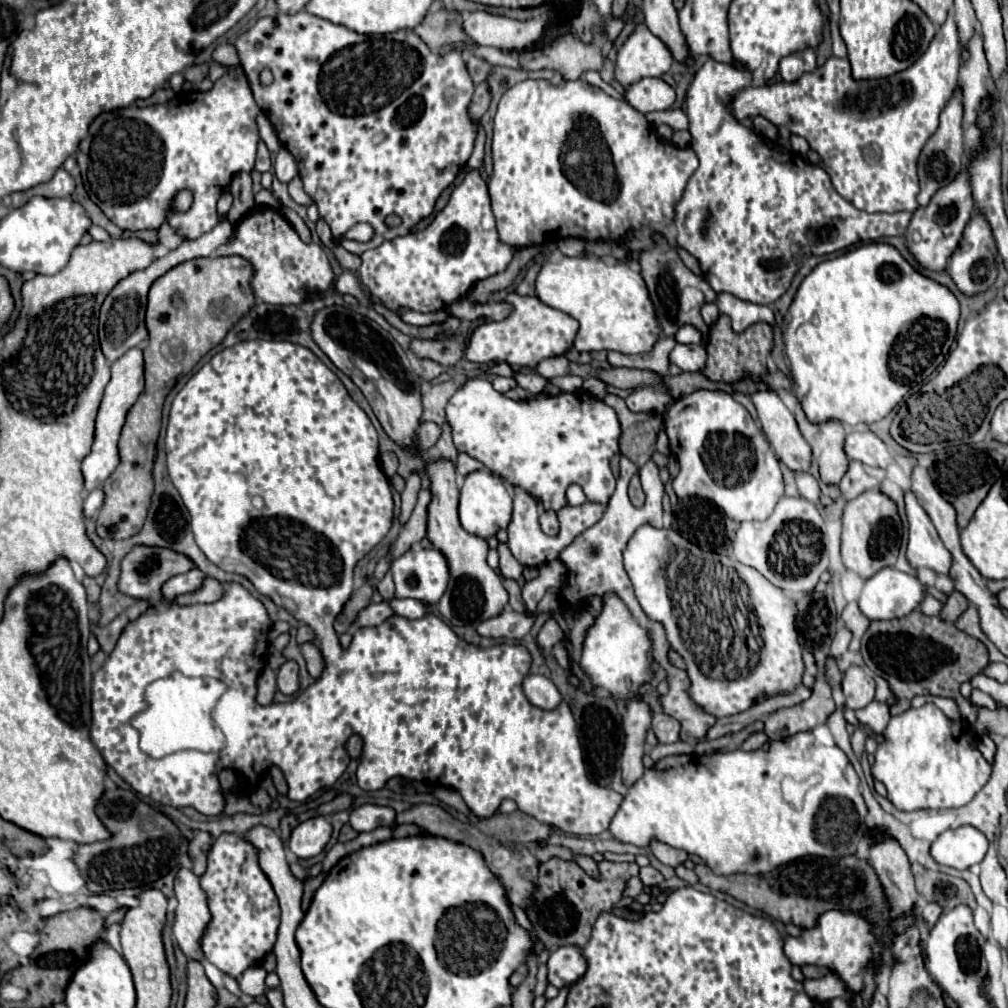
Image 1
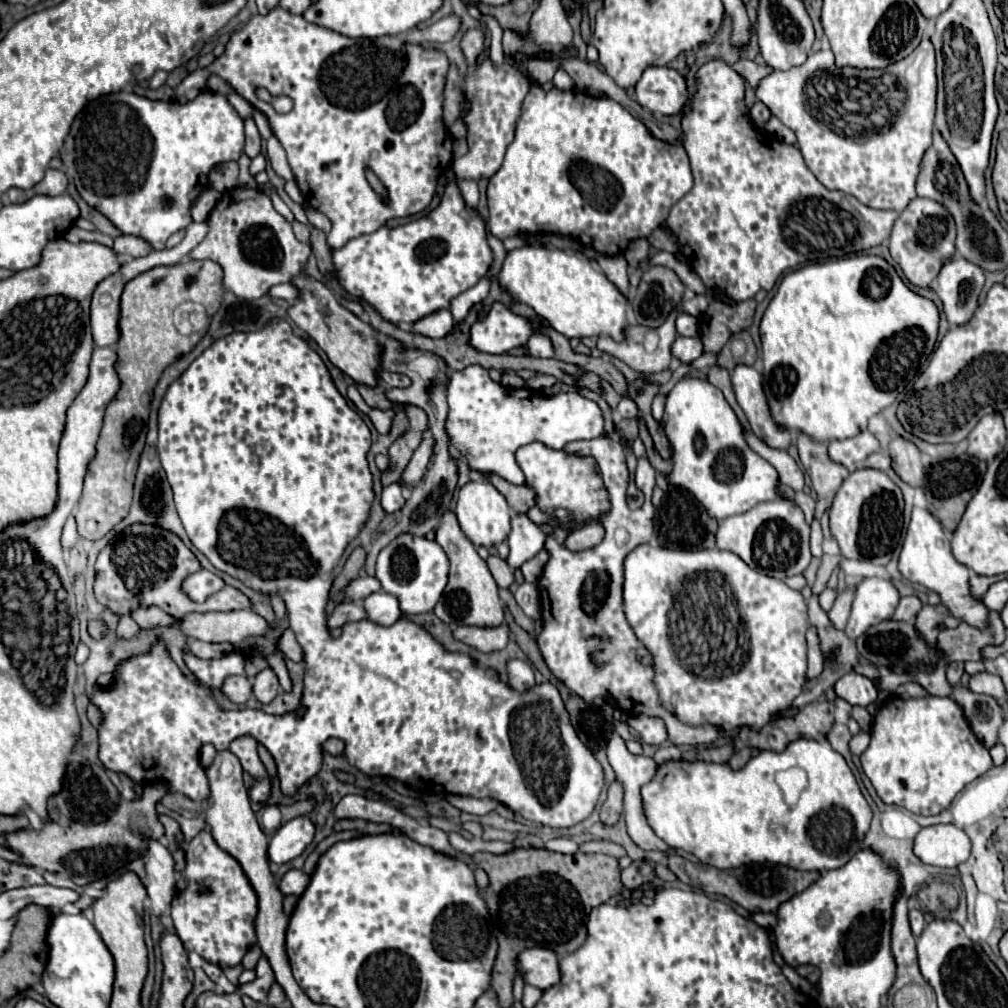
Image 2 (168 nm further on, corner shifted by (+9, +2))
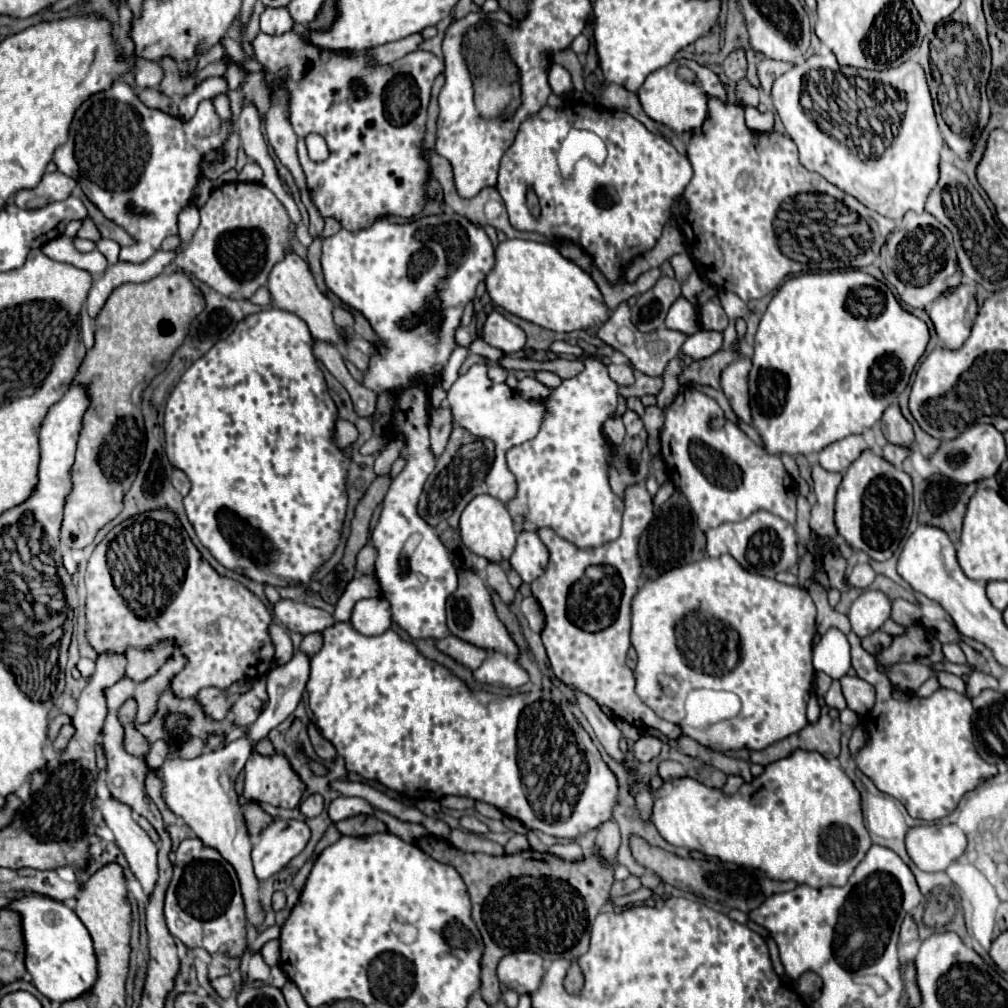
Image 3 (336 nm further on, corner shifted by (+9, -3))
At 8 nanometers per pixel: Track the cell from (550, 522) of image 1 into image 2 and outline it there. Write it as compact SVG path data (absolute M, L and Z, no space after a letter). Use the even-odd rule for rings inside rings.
M599 437L593 441L573 441L565 445L565 453L593 457L603 473L603 483L607 489L609 511L599 515L599 523L605 529L603 541L587 551L573 553L563 543L571 533L567 527L549 519L545 511L537 505L527 511L527 517L537 525L551 525L553 531L547 535L545 549L549 553L549 561L539 577L539 593L541 593L541 609L543 609L543 641L541 635L537 637L539 649L543 651L543 659L551 673L563 681L573 693L577 693L583 701L593 701L595 697L605 697L617 701L617 705L629 715L651 715L661 717L665 721L669 741L675 745L701 745L711 743L719 737L717 729L709 723L691 727L681 723L671 711L665 711L663 703L659 701L651 667L645 667L637 657L639 639L633 635L625 613L623 613L623 559L625 555L651 539L655 531L655 508L652 504L653 487L655 487L655 469L647 457L637 461L637 487L645 493L645 503L639 509L629 509L625 503L625 489L629 481L627 465L625 465L625 451L617 439ZM601 637L611 637L609 641L601 641ZM597 651L597 663L589 661L589 653Z

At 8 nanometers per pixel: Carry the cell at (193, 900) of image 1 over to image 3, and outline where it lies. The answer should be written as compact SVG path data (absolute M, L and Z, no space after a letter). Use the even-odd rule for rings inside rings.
M111 796L111 798L107 798L107 800L93 798L93 806L95 806L97 810L101 810L107 828L113 832L113 836L115 836L115 840L117 840L117 846L119 846L119 850L123 852L123 856L125 856L125 860L127 860L127 864L129 864L129 870L135 874L135 878L141 882L145 894L149 896L149 894L153 892L153 886L155 886L157 876L159 876L159 872L157 872L157 846L151 842L151 838L147 836L147 832L133 820L133 816L131 816L133 812L131 812L131 808L129 808L127 804L119 802L117 798Z

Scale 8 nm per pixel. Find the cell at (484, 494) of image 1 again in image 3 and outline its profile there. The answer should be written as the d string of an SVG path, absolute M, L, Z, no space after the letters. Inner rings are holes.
M481 494L467 504L467 508L463 510L460 516L459 529L462 543L471 552L487 558L489 562L499 564L501 560L509 560L509 556L513 554L515 538L517 538L513 520L511 520L505 504L491 498L489 494Z

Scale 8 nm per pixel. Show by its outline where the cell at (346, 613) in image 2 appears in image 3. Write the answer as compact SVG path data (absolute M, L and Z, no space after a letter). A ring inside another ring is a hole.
M279 600L273 604L275 620L279 618L281 624L299 634L311 634L311 632L323 632L327 626L333 626L335 620L331 614L319 608L311 608L305 602L297 600Z

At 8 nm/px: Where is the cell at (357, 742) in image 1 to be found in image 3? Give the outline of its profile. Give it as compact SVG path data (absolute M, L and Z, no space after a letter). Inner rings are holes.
M313 726L309 728L309 738L311 738L311 742L313 742L313 748L315 748L315 752L317 752L317 756L321 758L321 760L333 760L335 758L335 748L333 748L333 744L329 742L329 740L325 740Z

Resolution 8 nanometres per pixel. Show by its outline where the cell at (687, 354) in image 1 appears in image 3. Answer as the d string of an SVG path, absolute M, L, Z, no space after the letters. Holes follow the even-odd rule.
M699 330L693 336L689 336L683 344L683 354L691 356L693 360L703 360L717 352L723 344L723 334L721 332L709 332L709 330Z

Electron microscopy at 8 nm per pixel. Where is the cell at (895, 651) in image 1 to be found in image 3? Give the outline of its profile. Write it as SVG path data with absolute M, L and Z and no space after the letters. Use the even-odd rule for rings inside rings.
M877 630L877 632L873 632L873 634L869 634L869 636L863 638L863 648L865 648L867 652L871 652L871 654L877 654L877 652L881 650L881 644L883 644L883 646L891 644L891 636L885 634L883 630Z

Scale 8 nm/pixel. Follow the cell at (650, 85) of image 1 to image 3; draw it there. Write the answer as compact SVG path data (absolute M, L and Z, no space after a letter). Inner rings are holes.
M687 58L673 60L671 64L655 70L655 72L651 72L651 74L647 76L647 80L643 82L643 86L639 88L637 94L639 94L641 106L643 106L643 110L645 110L647 116L651 116L651 118L653 118L655 122L659 122L659 124L669 126L671 130L675 130L675 132L679 132L679 134L681 134L681 132L701 130L701 124L709 118L707 94L709 94L709 96L717 96L717 98L721 98L723 102L727 100L727 92L725 92L725 86L721 84L719 76L717 76L711 68L701 66L701 64L697 64L695 60L687 60ZM675 66L689 66L689 68L697 74L699 82L689 84L689 82L679 80L677 74L675 74L675 70L677 70Z

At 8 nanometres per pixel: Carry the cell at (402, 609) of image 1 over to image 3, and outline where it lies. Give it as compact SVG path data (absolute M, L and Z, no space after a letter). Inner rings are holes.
M381 596L359 600L351 614L351 626L365 636L383 634L391 626L391 608L389 602Z

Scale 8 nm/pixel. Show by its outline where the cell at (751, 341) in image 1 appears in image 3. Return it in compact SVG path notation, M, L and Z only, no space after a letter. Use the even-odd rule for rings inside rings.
M709 300L699 308L699 326L701 328L723 332L727 328L727 324L729 324L727 314L717 300Z

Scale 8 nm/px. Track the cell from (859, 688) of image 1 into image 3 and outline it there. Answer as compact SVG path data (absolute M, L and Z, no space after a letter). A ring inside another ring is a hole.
M843 676L841 678L841 686L843 686L843 696L847 700L847 706L857 712L857 714L867 714L873 704L875 704L875 688L857 678L857 676Z

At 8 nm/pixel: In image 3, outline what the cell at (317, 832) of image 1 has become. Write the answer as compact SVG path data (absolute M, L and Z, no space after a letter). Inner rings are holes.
M273 818L273 822L261 830L259 844L251 852L255 876L267 880L277 874L307 846L309 836L309 826L303 820Z

